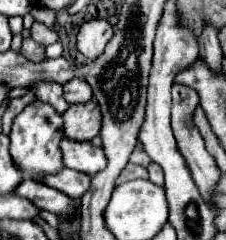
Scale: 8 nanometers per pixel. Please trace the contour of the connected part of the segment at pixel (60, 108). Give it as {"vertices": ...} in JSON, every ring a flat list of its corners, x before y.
{"vertices":[[38,82,32,84,30,90,34,90,38,100,52,104,58,114,64,114,64,110,68,108,68,102,62,98,62,86,58,82]]}

